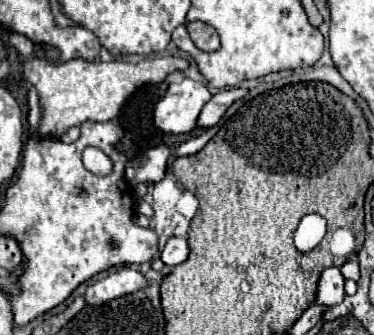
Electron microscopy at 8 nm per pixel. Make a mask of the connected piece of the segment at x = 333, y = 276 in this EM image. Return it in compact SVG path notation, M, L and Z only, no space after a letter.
M337 266L325 268L319 280L319 288L317 288L317 302L325 304L325 306L335 306L343 302L345 296L345 278L341 274L341 270Z

